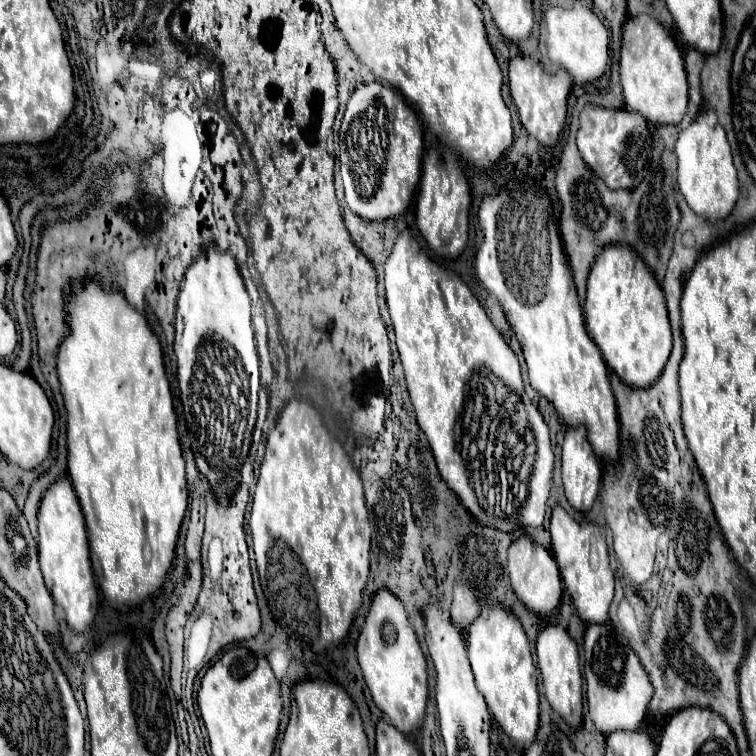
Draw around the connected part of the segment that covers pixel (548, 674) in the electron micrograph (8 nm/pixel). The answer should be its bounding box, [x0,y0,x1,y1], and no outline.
[535,624,583,728]

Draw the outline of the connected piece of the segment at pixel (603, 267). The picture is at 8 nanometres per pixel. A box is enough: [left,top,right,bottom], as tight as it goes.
[583,244,673,388]

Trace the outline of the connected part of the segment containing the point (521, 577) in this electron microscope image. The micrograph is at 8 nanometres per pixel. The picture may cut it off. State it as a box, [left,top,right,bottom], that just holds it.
[507,536,563,616]

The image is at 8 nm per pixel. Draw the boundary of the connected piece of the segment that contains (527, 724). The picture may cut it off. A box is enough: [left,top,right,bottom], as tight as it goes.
[467,604,539,750]

